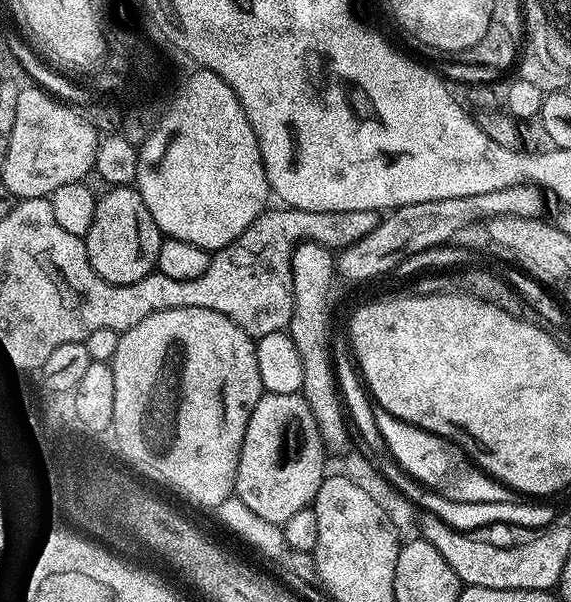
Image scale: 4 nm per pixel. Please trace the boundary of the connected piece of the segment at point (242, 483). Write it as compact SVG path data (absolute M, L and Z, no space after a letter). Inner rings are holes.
M266 392L257 401L257 405L253 405L253 413L249 417L249 425L245 429L245 437L241 445L241 453L239 454L239 464L237 465L237 473L235 474L235 490L234 494L245 505L249 505L249 509L253 509L257 516L265 517L266 521L282 524L289 521L289 517L293 517L293 513L301 513L301 509L311 507L314 504L317 493L321 489L327 467L327 455L323 452L325 448L325 440L321 432L319 432L319 423L315 420L315 410L313 410L307 402L303 400L302 394L286 395L285 393Z

